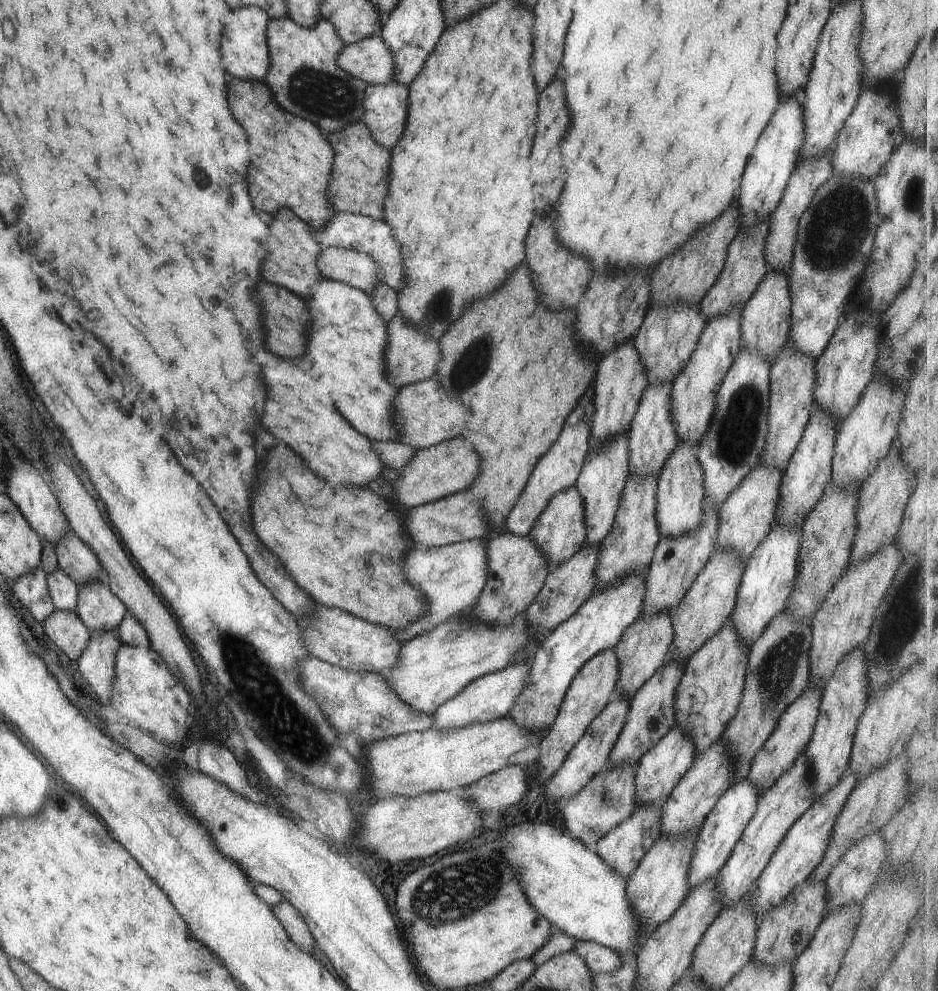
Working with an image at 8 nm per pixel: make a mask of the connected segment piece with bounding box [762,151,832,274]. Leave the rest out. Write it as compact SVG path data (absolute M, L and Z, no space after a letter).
M832 152L825 153L823 157L816 159L805 158L803 161L796 163L794 171L789 176L783 189L782 197L775 210L768 218L768 233L765 237L762 253L767 264L767 268L773 271L782 271L787 274L790 267L794 244L796 243L796 232L798 220L801 213L807 208L811 197L818 186L821 186L832 174L830 172L830 156Z

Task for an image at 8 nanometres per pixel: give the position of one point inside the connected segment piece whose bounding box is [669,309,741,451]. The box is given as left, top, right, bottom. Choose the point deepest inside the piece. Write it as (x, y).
(692, 392)

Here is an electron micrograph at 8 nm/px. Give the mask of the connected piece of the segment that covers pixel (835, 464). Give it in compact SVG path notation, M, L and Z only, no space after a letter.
M873 372L874 376L866 384L853 410L837 426L831 459L829 485L846 489L860 490L862 482L875 470L878 462L888 453L904 405L906 388L897 384L897 390L881 384L883 374Z

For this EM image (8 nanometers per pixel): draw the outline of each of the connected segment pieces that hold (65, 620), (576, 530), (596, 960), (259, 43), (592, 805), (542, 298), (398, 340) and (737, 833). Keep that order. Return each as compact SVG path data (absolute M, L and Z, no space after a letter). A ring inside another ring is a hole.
M54 608L40 627L47 638L71 660L76 660L89 640L90 632L73 611Z
M570 486L567 490L554 494L533 523L527 536L535 548L544 555L550 570L580 550L586 535L583 511L581 495L574 486Z
M576 940L573 952L581 957L591 973L606 973L623 963L614 950L593 941Z
M254 4L241 6L235 10L229 10L229 14L223 16L223 28L221 28L221 56L229 54L233 62L227 62L227 68L223 68L227 74L235 78L249 78L249 80L264 80L268 67L268 48L266 45L267 13Z
M626 763L612 769L603 768L573 798L564 802L562 816L567 834L571 838L577 839L583 845L597 842L614 826L630 817L637 804L634 797L634 768L635 765Z
M533 216L531 228L525 236L524 261L530 270L530 279L533 288L538 295L538 302L547 306L549 310L561 310L561 308L573 308L587 288L587 282L591 278L591 266L585 262L585 258L577 258L575 254L569 254L557 238L553 238L557 218L553 216ZM539 246L543 250L539 250Z
M397 312L387 325L386 347L384 348L384 372L393 386L400 389L402 386L422 381L433 376L438 363L438 341L423 336L415 327L407 323Z
M747 778L733 784L719 797L694 838L693 852L686 874L689 890L717 876L718 870L725 864L735 843L741 838L743 829L753 816L757 800L758 794Z

